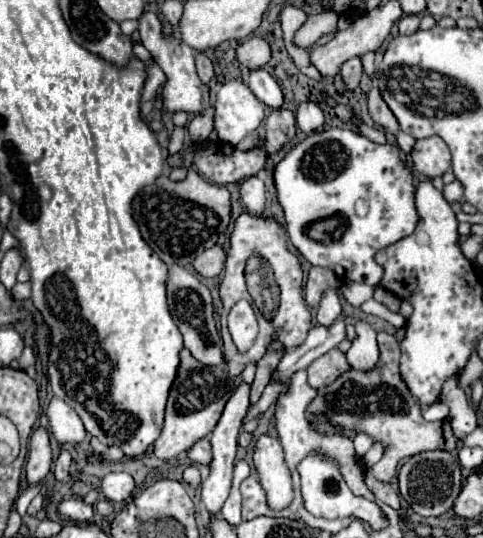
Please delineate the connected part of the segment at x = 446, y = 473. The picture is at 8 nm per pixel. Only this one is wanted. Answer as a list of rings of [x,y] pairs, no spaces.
[[[426,451],[418,453],[404,461],[398,469],[398,485],[402,499],[420,515],[420,517],[438,517],[450,511],[454,497],[462,489],[462,467],[460,461],[448,451]]]

